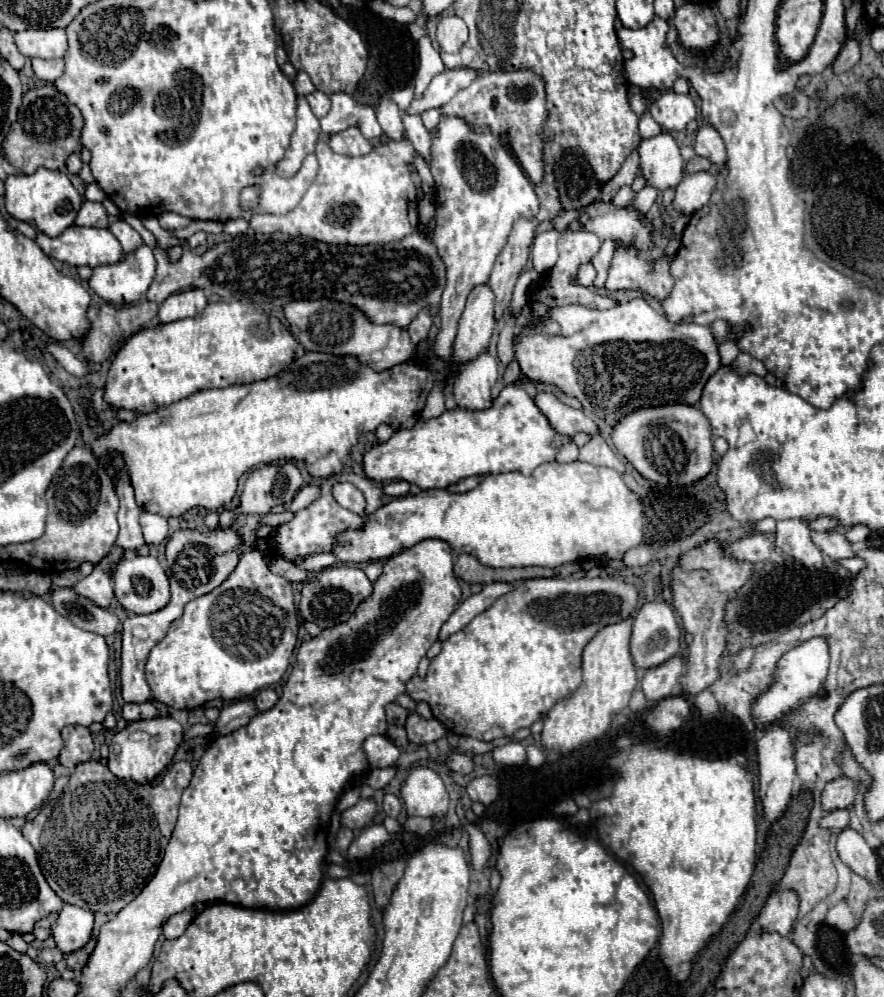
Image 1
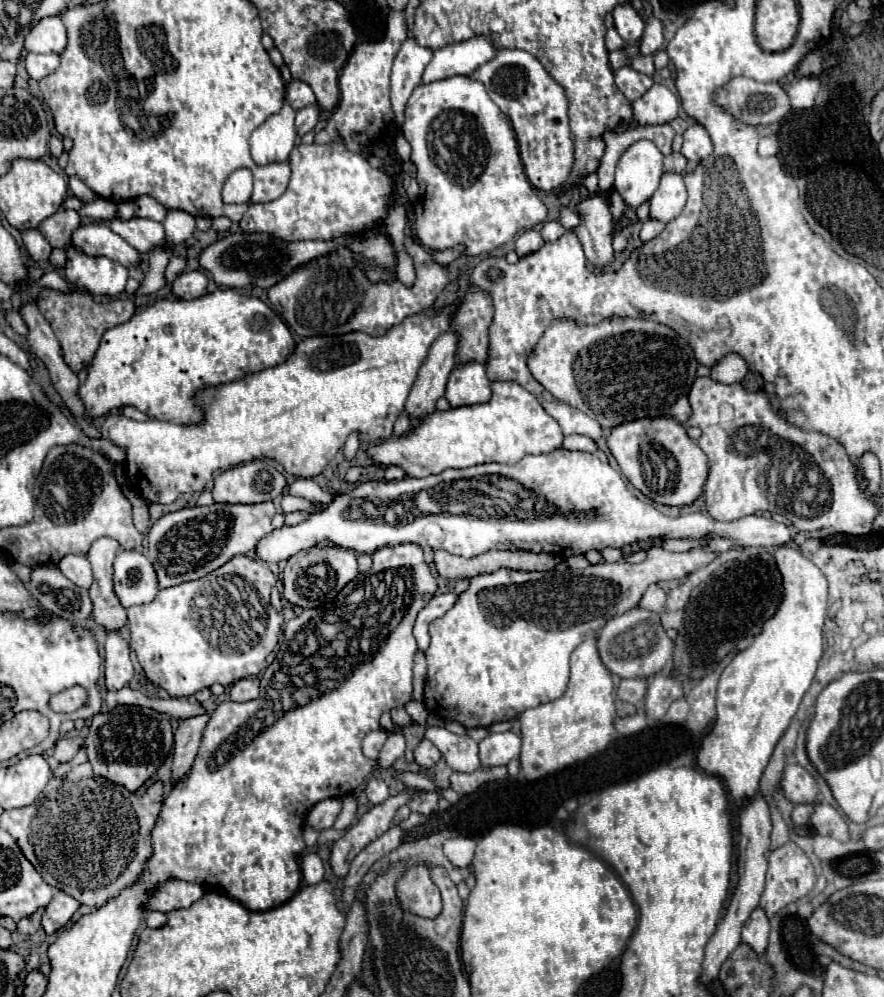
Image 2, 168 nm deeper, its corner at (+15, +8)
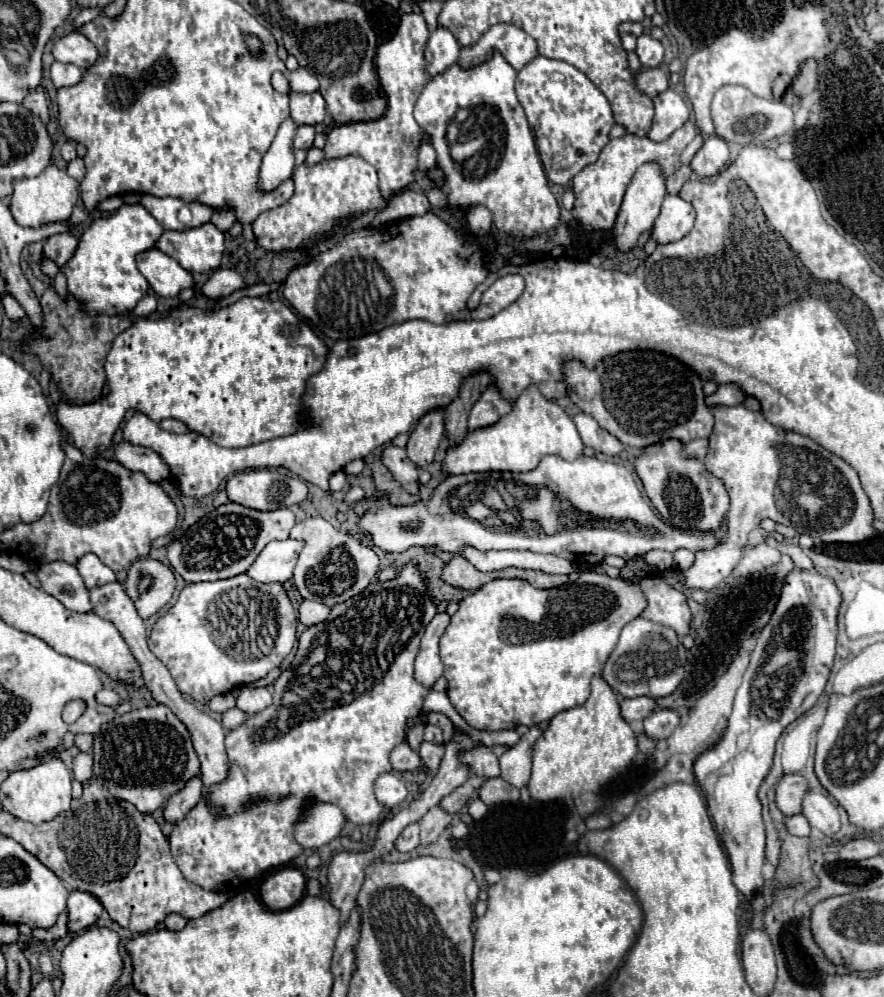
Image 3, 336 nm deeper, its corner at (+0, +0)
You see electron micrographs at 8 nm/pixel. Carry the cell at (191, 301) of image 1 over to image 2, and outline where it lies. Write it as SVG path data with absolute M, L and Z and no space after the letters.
M181 272L173 282L171 282L171 292L177 298L189 300L189 298L199 298L207 288L207 276L203 272Z

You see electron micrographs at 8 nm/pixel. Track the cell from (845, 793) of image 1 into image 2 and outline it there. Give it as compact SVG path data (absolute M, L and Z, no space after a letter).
M789 764L785 768L781 788L791 802L799 802L799 804L811 804L819 796L819 786L815 778L799 764Z

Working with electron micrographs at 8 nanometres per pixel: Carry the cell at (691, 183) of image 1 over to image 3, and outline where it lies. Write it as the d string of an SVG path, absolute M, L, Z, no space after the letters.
M666 196L662 202L662 210L654 222L650 238L658 244L668 244L684 238L694 226L696 212L690 202L680 196Z

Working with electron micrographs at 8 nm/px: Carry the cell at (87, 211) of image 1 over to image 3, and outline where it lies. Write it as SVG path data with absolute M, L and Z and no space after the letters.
M54 234L46 240L42 256L48 260L54 260L58 266L64 266L72 254L76 252L78 246L78 238L72 234Z

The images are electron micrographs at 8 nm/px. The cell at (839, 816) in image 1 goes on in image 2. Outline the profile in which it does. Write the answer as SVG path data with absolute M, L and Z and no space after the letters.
M799 804L795 806L793 814L791 814L791 820L797 824L797 826L803 826L803 824L809 824L809 816L813 814L813 804Z

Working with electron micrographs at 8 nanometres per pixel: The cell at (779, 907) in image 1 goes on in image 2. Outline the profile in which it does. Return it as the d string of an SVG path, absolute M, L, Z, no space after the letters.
M755 908L743 926L741 942L749 944L757 954L763 954L769 938L769 918L763 908Z

